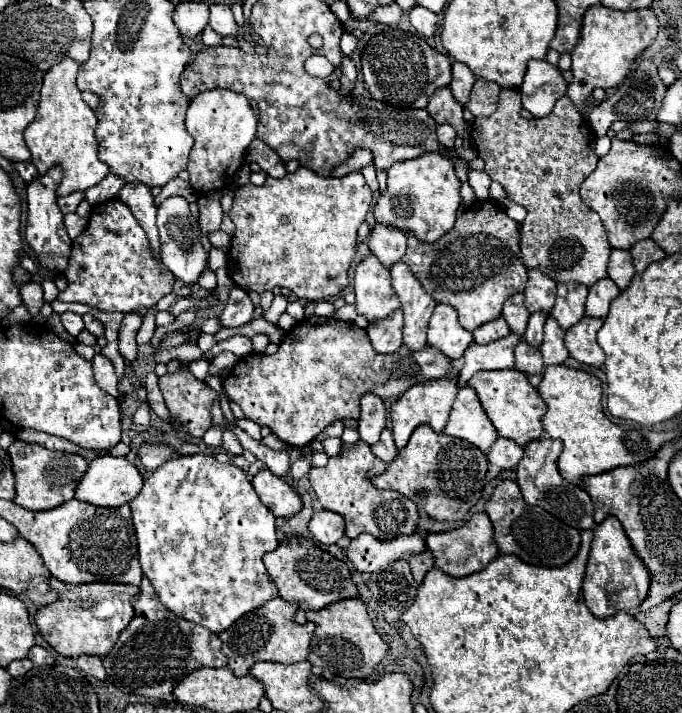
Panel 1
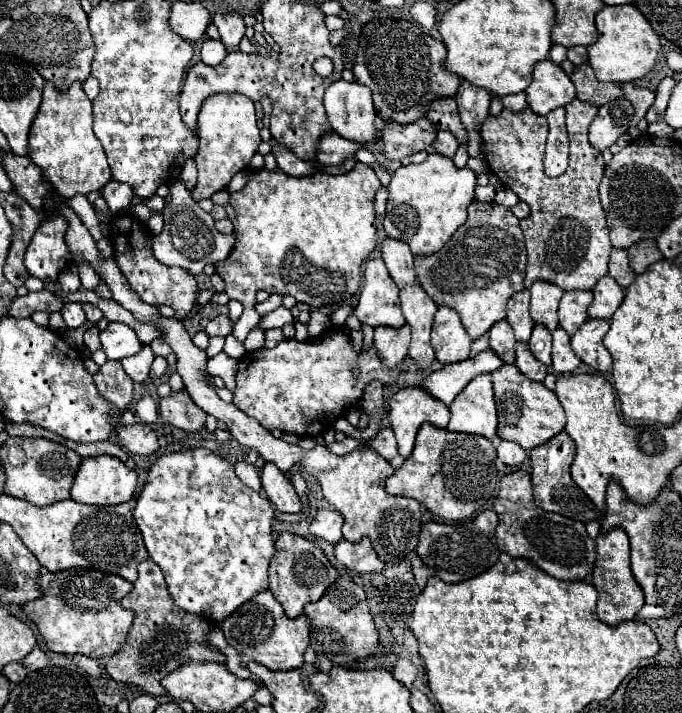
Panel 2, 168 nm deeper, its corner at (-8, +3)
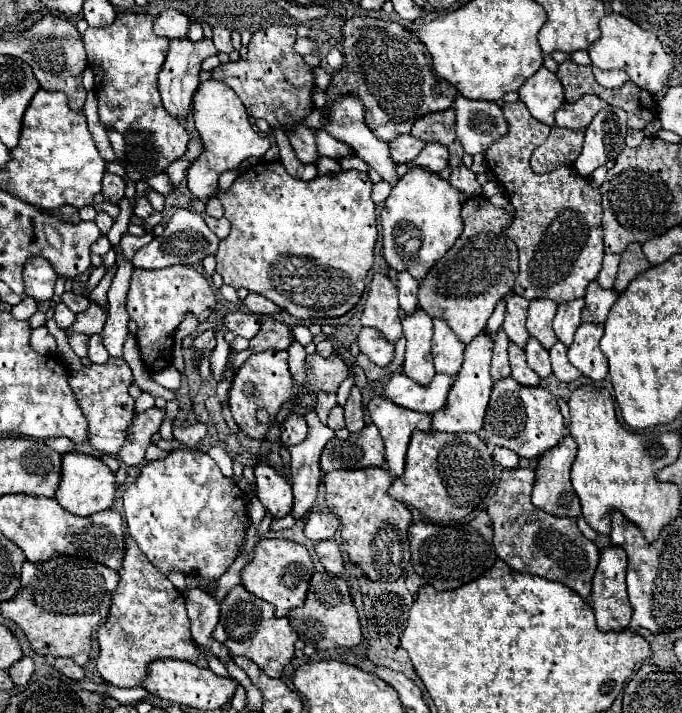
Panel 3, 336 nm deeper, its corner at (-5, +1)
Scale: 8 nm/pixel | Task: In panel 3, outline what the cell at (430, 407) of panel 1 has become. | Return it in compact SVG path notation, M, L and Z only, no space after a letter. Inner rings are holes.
M376 396L368 402L368 414L378 426L386 444L386 462L394 476L404 474L404 460L414 430L432 430L432 416L416 410L402 408L384 396Z

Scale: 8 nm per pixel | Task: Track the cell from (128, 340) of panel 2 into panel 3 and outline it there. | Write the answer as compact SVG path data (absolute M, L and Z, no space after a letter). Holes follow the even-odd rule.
M96 334L90 338L88 342L88 358L94 362L94 364L104 364L110 356L108 356L108 350L104 348L104 342L102 342L102 336Z

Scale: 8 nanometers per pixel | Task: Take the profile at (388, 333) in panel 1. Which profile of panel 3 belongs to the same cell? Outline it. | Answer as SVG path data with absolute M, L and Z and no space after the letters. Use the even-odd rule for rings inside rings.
M362 328L358 344L360 352L366 354L376 366L388 366L394 360L394 344L388 342L376 328Z

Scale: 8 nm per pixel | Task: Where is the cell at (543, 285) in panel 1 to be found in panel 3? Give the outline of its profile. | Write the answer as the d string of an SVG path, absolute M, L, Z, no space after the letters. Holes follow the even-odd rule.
M540 298L540 300L532 300L530 308L528 308L526 328L528 328L530 336L538 338L544 348L550 348L558 340L552 330L552 318L556 314L556 306L558 304L554 300Z

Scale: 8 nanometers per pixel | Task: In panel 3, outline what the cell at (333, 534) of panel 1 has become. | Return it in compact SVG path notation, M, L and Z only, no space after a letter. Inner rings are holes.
M310 512L306 518L306 528L304 534L306 538L320 542L320 540L330 540L334 538L336 530L340 528L340 520L334 514L322 514L322 512Z

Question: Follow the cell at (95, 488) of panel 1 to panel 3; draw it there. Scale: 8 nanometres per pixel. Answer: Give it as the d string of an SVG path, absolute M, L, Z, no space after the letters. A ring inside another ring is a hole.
M68 452L62 456L64 476L60 488L56 492L56 500L76 516L90 516L102 510L108 510L116 500L116 476L114 472L100 460L80 452Z

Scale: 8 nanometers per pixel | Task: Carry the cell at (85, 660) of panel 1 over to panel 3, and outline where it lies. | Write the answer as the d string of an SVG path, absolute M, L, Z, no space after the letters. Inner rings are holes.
M56 658L56 662L54 662L54 668L58 670L58 672L62 672L64 676L68 676L68 678L72 678L72 680L82 680L84 678L84 668L82 666L78 666L76 662L72 662L70 658Z

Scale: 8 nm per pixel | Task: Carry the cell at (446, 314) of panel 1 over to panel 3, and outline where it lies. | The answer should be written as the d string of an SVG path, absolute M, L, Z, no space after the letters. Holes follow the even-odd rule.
M434 318L434 336L432 336L432 360L436 372L458 374L464 360L464 344L452 332L448 322Z

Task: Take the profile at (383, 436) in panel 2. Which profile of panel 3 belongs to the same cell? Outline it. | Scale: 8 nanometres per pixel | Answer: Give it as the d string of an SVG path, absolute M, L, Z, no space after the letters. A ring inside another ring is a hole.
M368 424L360 432L350 434L350 438L344 442L332 438L322 450L320 468L324 472L330 472L332 468L366 468L366 466L384 466L384 440L374 424Z

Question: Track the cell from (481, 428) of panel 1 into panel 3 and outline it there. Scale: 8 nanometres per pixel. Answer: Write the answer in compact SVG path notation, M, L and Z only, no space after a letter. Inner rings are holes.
M482 332L476 340L472 340L466 346L466 358L462 364L462 370L456 376L456 382L452 384L448 392L446 406L440 412L432 414L432 428L438 432L480 432L484 426L484 414L492 390L492 378L490 378L490 358L492 358L492 338L490 334Z

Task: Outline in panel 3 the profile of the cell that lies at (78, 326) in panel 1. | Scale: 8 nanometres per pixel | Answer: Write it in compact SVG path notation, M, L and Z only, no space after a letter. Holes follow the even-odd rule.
M60 302L54 310L56 310L56 312L54 312L54 320L56 320L56 324L58 324L62 330L66 330L66 328L76 320L76 314L74 314L64 302Z

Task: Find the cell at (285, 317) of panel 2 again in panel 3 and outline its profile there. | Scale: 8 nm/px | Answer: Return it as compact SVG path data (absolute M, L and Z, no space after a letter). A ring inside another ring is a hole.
M230 312L224 316L224 328L250 340L260 330L260 318L250 312Z

